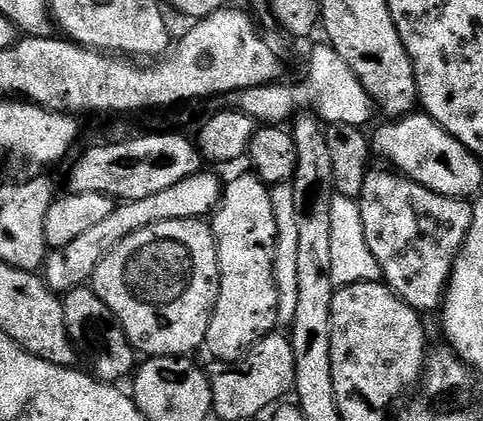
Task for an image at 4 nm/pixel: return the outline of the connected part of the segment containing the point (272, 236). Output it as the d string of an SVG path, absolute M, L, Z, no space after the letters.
M253 174L227 183L221 205L213 213L212 227L218 242L220 290L204 348L214 355L215 361L229 362L240 359L253 344L275 331L278 324L278 287L274 277L278 227L270 188Z

